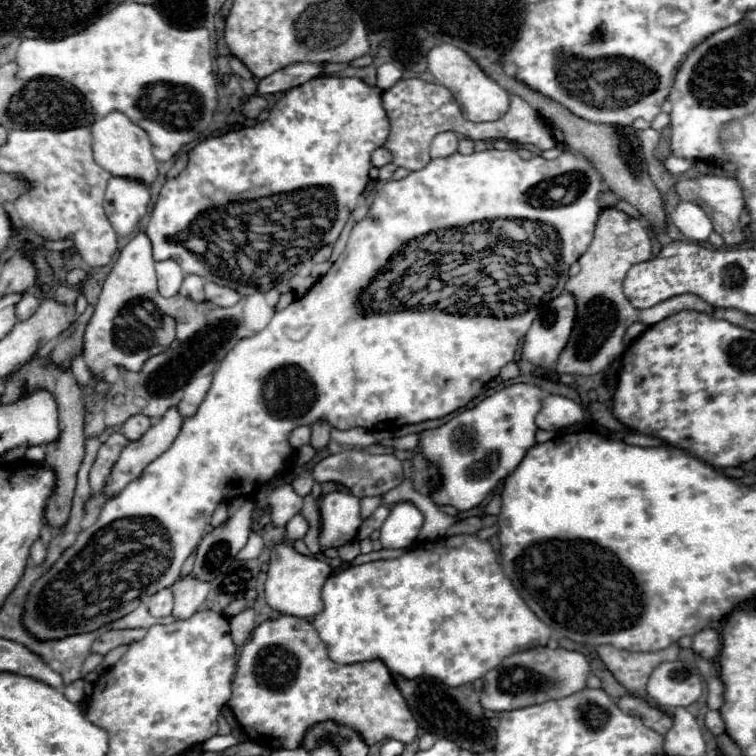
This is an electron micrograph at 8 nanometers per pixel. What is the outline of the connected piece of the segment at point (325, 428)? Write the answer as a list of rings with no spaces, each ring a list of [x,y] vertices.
[[[316,421],[316,423],[312,423],[310,431],[312,431],[310,445],[312,445],[316,451],[324,449],[324,447],[328,445],[328,441],[330,441],[330,425],[328,425],[326,421]]]

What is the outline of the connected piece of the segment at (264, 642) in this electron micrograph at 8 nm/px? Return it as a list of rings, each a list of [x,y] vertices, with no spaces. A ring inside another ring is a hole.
[[[282,615],[278,619],[270,619],[260,623],[248,643],[244,643],[236,677],[232,681],[232,697],[228,701],[238,723],[244,727],[246,735],[268,749],[298,749],[302,745],[304,735],[316,723],[334,721],[336,725],[348,727],[358,733],[358,737],[366,745],[374,745],[382,739],[398,739],[408,745],[416,739],[418,723],[414,721],[404,697],[392,681],[390,671],[382,661],[354,663],[354,665],[338,665],[328,657],[326,645],[322,643],[318,631],[300,617]]]

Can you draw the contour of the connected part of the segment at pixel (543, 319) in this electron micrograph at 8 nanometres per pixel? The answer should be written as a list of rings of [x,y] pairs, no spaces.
[[[562,293],[556,299],[544,303],[524,337],[522,357],[538,367],[550,367],[556,363],[564,343],[568,343],[574,317],[576,303],[568,293]]]

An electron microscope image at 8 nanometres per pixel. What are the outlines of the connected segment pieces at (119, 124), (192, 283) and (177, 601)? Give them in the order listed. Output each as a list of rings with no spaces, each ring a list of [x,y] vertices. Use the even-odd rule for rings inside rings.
[[[118,111],[96,119],[90,129],[94,137],[94,159],[100,167],[104,167],[114,177],[126,177],[144,185],[154,183],[154,179],[158,177],[158,161],[152,155],[152,143],[144,129],[134,125],[124,113]]]
[[[186,275],[180,287],[180,295],[194,301],[204,301],[204,279],[198,275]]]
[[[188,575],[172,585],[172,593],[174,593],[174,611],[172,611],[174,619],[188,619],[204,603],[208,595],[208,583],[200,583]]]

